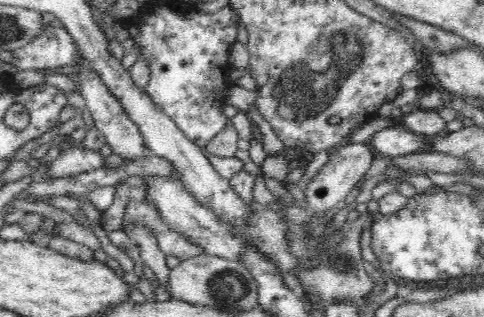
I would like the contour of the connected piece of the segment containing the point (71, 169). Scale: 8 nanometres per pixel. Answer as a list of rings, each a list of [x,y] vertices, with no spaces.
[[[75,145],[60,153],[59,157],[50,164],[47,173],[53,179],[78,175],[103,167],[104,160],[98,150],[79,149]]]

